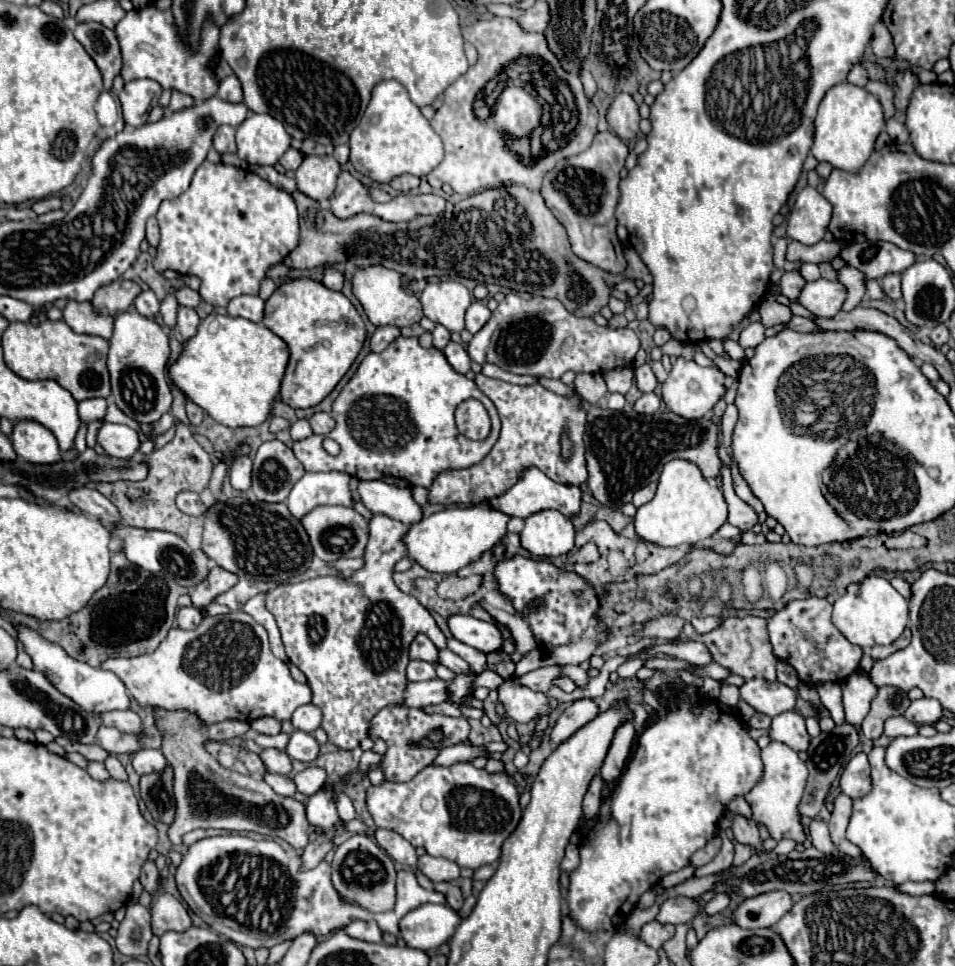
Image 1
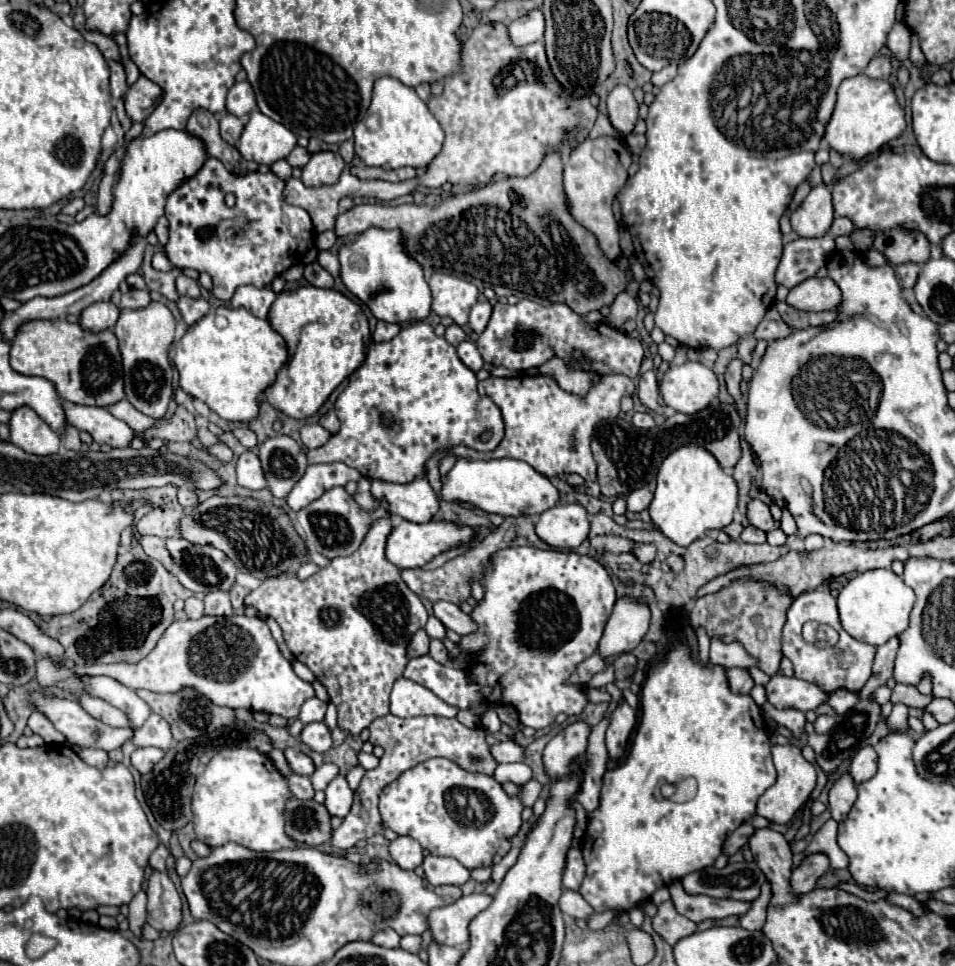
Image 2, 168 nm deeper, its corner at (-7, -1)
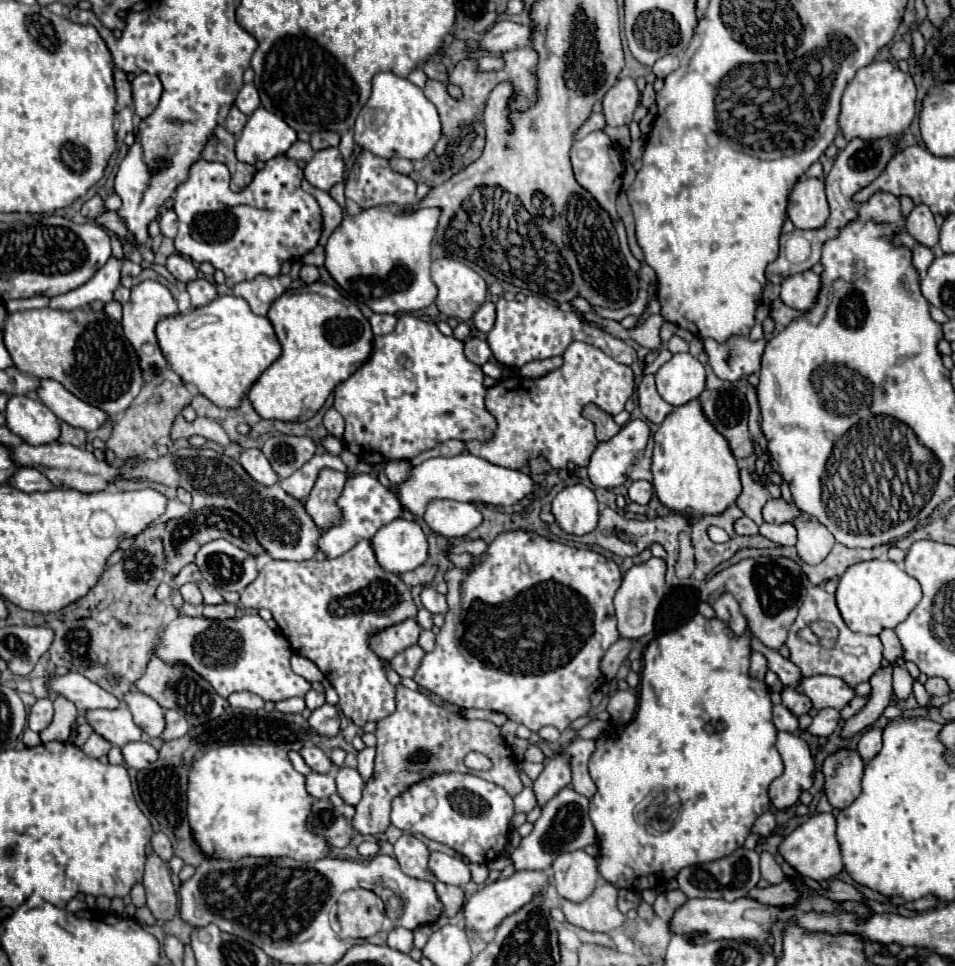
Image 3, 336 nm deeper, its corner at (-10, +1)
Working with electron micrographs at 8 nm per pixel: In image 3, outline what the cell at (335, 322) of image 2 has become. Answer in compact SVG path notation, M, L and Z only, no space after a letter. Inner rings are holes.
M320 281L302 287L300 293L294 293L294 289L292 289L292 291L286 291L284 295L280 295L272 303L272 307L268 311L268 319L276 331L280 345L284 343L282 355L258 377L258 381L254 381L254 385L252 385L252 389L248 389L246 397L250 399L254 411L262 419L308 421L322 409L326 397L334 391L334 387L338 383L342 383L344 379L348 379L372 353L374 335L372 335L370 323L352 301L342 297L334 287L324 285Z

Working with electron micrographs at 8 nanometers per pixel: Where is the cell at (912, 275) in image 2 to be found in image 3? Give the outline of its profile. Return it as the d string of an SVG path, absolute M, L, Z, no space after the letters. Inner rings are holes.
M916 245L916 247L912 249L912 253L914 253L914 257L912 257L914 267L918 269L920 277L924 277L924 275L926 275L926 269L930 267L930 263L932 263L932 259L934 259L934 253L932 253L932 249L926 247L926 245Z

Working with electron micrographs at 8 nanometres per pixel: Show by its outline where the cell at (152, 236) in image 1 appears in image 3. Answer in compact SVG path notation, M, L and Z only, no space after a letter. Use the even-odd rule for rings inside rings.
M172 209L164 211L164 213L160 215L158 223L160 223L160 229L162 229L162 235L164 235L164 237L176 237L176 231L178 231L178 217L176 217L176 213L174 213Z

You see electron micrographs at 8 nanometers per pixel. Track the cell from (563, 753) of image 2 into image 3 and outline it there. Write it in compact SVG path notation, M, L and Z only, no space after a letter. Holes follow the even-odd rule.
M556 755L550 759L540 773L540 777L534 781L534 795L538 807L544 807L560 789L570 785L570 767L568 767L568 757Z

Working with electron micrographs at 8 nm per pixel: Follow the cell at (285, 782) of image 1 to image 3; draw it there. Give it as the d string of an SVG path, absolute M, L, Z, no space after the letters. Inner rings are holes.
M310 773L306 777L306 789L312 797L316 799L328 799L330 795L336 793L336 781L334 781L334 773Z

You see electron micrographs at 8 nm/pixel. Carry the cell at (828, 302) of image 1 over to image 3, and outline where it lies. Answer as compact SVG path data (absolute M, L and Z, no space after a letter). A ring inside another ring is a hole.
M812 271L790 275L780 285L780 301L792 309L808 311L820 291L820 277Z

